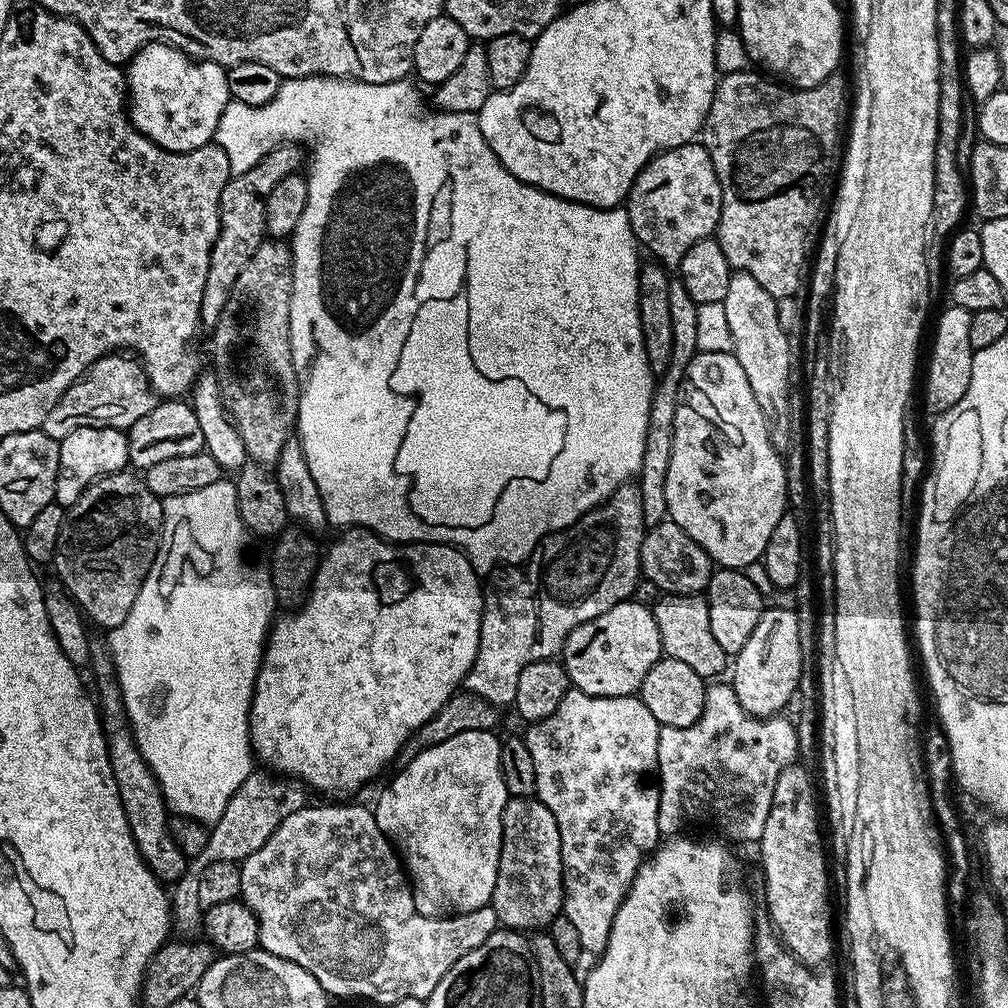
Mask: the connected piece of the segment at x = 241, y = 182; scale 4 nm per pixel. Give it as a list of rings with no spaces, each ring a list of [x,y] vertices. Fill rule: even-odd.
[[[277,146],[268,151],[256,166],[245,173],[232,176],[226,182],[220,199],[220,233],[210,254],[210,270],[206,278],[206,290],[202,294],[200,319],[205,325],[214,326],[222,314],[228,301],[230,290],[242,274],[246,262],[258,250],[258,246],[266,238],[264,231],[264,200],[291,172],[297,171],[300,156],[295,147]]]

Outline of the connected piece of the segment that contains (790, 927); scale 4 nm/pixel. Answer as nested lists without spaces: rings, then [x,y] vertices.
[[[797,762],[795,764],[791,764],[790,766],[786,766],[786,770],[782,770],[782,774],[778,774],[778,783],[774,786],[774,802],[770,806],[770,818],[766,818],[766,830],[762,830],[762,838],[758,842],[758,848],[760,848],[760,864],[764,867],[764,898],[768,902],[768,916],[772,919],[772,924],[774,927],[780,931],[780,936],[784,939],[783,947],[787,949],[787,951],[791,952],[793,956],[796,957],[797,960],[800,961],[801,964],[806,964],[809,966],[824,966],[824,963],[827,962],[828,959],[832,956],[832,904],[828,901],[828,862],[830,863],[829,857],[824,857],[824,850],[826,854],[826,836],[820,833],[820,808],[816,805],[816,790],[818,794],[818,788],[812,785],[812,776],[807,772],[806,769],[802,766],[803,763]]]

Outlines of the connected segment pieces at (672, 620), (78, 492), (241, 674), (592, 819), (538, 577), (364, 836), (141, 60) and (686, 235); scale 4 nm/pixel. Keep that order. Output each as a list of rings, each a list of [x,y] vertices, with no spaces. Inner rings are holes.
[[[664,594],[651,605],[654,622],[658,622],[658,634],[662,638],[663,655],[669,660],[686,662],[694,674],[716,678],[730,664],[729,653],[718,646],[714,634],[710,634],[710,610],[708,601],[700,594]]]
[[[94,426],[76,428],[60,441],[55,503],[61,504],[67,510],[71,504],[78,502],[78,498],[82,498],[85,490],[96,480],[115,472],[123,472],[128,467],[127,431],[118,428],[95,428]]]
[[[221,478],[200,490],[190,490],[188,493],[167,497],[163,501],[163,506],[164,527],[160,529],[160,547],[157,548],[154,562],[142,582],[142,590],[138,590],[138,598],[134,598],[134,606],[130,606],[130,614],[126,614],[126,622],[122,622],[118,630],[120,648],[111,649],[112,661],[116,667],[116,680],[120,683],[120,693],[124,699],[124,712],[128,716],[129,724],[132,725],[136,745],[142,758],[146,758],[150,770],[158,778],[169,813],[194,818],[206,826],[213,826],[222,816],[231,796],[254,772],[252,766],[254,753],[252,739],[248,733],[248,715],[252,705],[256,675],[260,669],[260,659],[264,656],[264,642],[274,622],[274,611],[272,612],[274,589],[269,565],[260,564],[258,557],[248,553],[250,533],[238,514],[236,485],[231,479]]]
[[[569,690],[558,702],[558,710],[550,714],[550,718],[542,718],[527,725],[528,732],[523,733],[526,750],[530,750],[530,758],[534,758],[534,774],[536,775],[536,796],[554,814],[554,822],[558,822],[560,835],[560,861],[564,875],[564,907],[562,914],[570,918],[570,923],[578,930],[578,935],[585,953],[599,954],[606,950],[606,942],[610,938],[610,926],[614,922],[614,914],[618,914],[618,906],[626,898],[638,870],[644,865],[649,855],[656,851],[662,837],[658,830],[658,787],[656,763],[658,762],[658,738],[662,725],[646,710],[639,695],[634,696],[591,696],[585,692]]]
[[[629,482],[616,488],[612,496],[580,517],[571,528],[548,533],[526,562],[519,566],[497,566],[487,573],[482,584],[484,605],[478,654],[463,687],[491,704],[515,705],[516,683],[522,669],[530,666],[530,662],[553,659],[563,649],[570,630],[582,626],[582,622],[590,622],[590,618],[598,618],[598,614],[606,614],[610,606],[629,599],[635,593],[636,583],[642,578],[640,547],[645,531],[642,494],[635,483]]]
[[[360,804],[300,808],[281,822],[266,844],[245,858],[239,869],[240,896],[258,918],[259,947],[314,974],[332,998],[365,996],[388,1006],[407,996],[425,1001],[462,954],[482,946],[498,931],[491,906],[443,918],[418,914],[412,885],[392,841],[382,834],[375,811]]]
[[[153,42],[143,44],[133,54],[126,65],[127,109],[133,126],[143,136],[148,136],[155,144],[171,152],[189,152],[213,143],[222,110],[226,110],[230,99],[228,74],[225,65],[215,64],[212,60],[197,62],[187,51],[179,47],[176,49],[176,46],[172,42]]]
[[[703,143],[683,144],[652,157],[628,191],[626,211],[637,245],[648,247],[665,266],[679,265],[694,242],[709,239],[720,224],[722,186]]]

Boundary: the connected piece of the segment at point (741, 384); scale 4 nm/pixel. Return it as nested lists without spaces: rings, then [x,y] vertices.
[[[697,351],[696,356],[690,362],[690,366],[684,375],[686,387],[682,392],[682,399],[678,410],[674,414],[674,454],[670,454],[670,470],[666,474],[666,506],[668,507],[668,516],[706,554],[719,565],[720,568],[739,568],[747,569],[747,564],[752,564],[761,559],[770,542],[770,534],[774,534],[774,526],[777,526],[778,520],[782,518],[786,509],[790,495],[787,486],[787,470],[785,468],[785,457],[777,452],[776,448],[770,442],[770,432],[768,430],[768,419],[762,414],[762,406],[758,406],[758,398],[754,398],[754,390],[750,390],[750,382],[746,379],[746,370],[742,370],[742,362],[731,352],[702,352]]]

